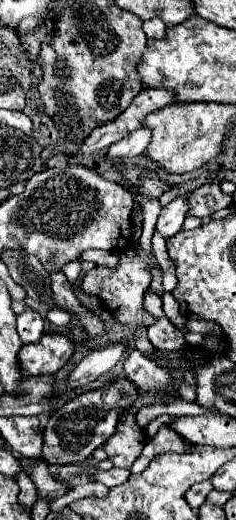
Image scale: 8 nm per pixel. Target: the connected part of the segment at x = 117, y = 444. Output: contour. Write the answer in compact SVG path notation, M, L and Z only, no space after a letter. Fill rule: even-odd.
M127 409L125 413L121 413L117 429L107 439L103 449L115 467L129 469L135 463L135 459L141 455L145 441L147 441L145 429L137 425L135 411Z

